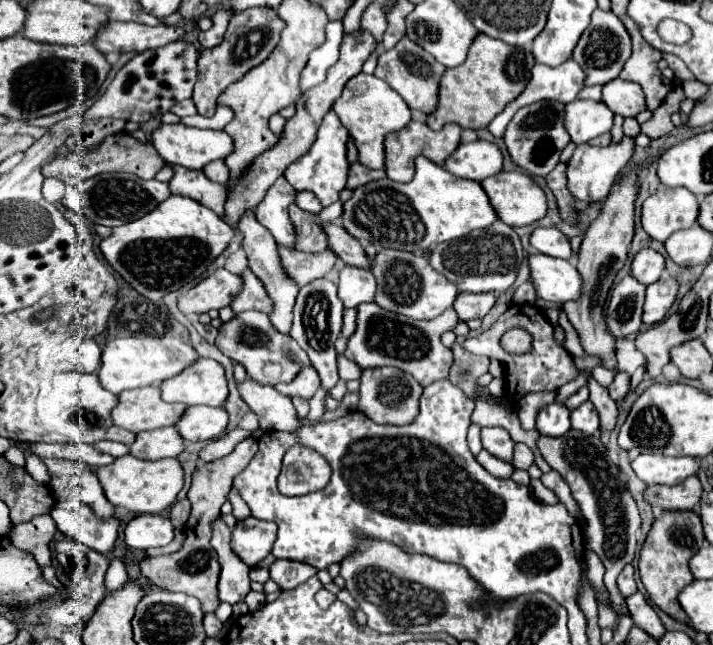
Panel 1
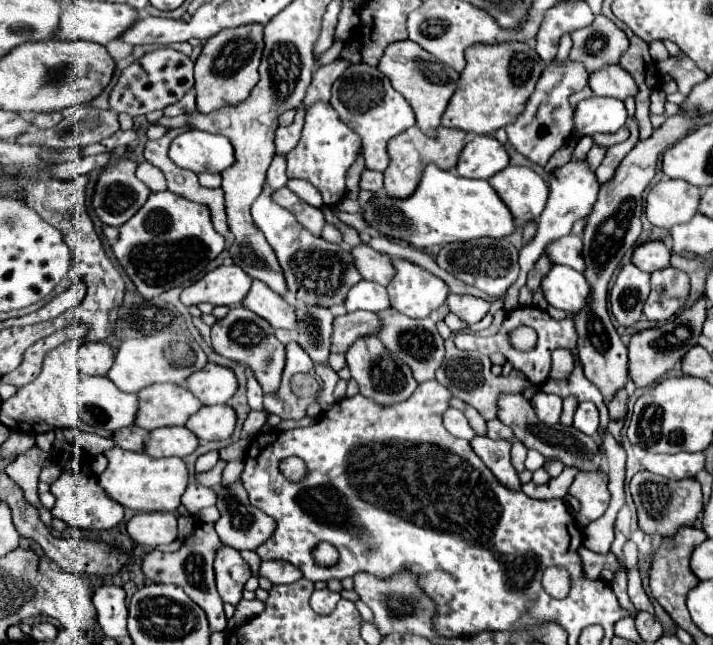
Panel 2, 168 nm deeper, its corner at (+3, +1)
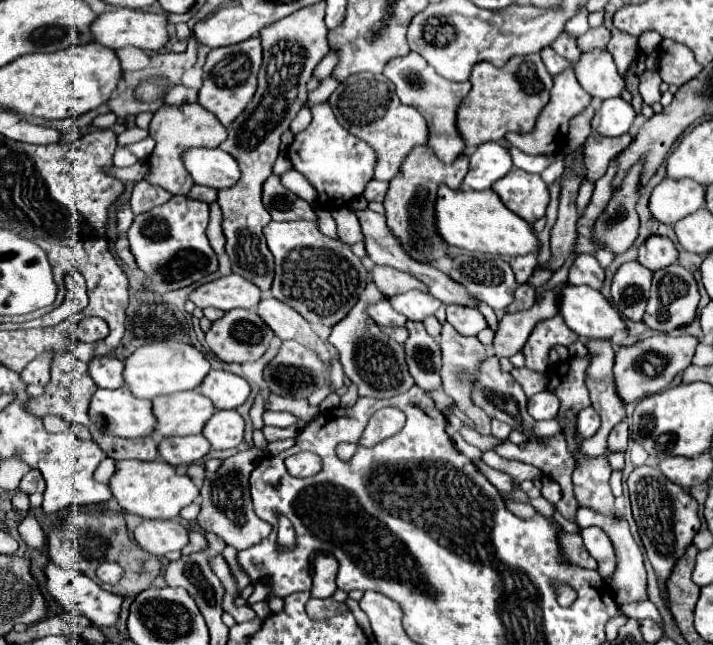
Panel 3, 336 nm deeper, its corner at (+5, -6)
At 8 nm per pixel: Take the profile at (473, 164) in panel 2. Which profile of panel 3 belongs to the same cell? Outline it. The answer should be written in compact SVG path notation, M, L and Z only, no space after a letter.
M485 142L477 146L469 160L471 164L465 176L465 184L473 190L491 188L493 182L503 178L513 166L509 150L505 150L505 146L499 142Z

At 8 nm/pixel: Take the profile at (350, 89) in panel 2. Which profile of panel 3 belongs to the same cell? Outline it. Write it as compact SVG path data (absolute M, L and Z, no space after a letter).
M361 72L349 76L345 82L337 86L337 90L329 98L329 106L333 108L341 126L349 128L351 134L365 140L377 152L377 166L374 179L391 181L399 172L407 154L417 144L427 144L429 128L425 118L415 110L399 102L395 94L395 86L383 74Z

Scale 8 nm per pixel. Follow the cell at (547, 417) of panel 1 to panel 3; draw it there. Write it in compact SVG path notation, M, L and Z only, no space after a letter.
M543 390L541 394L535 394L529 398L529 414L535 418L535 420L551 420L557 416L557 410L559 410L559 398L549 392L549 390Z

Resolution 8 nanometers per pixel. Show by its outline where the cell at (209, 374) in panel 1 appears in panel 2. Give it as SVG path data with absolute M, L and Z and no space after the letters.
M207 363L203 369L185 379L185 387L203 405L225 404L237 389L237 379L231 369Z

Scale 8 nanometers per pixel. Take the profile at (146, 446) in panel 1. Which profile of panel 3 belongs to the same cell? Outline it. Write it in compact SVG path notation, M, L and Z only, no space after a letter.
M203 434L185 436L185 438L161 438L159 440L159 456L173 466L191 464L207 456L211 450L209 440Z

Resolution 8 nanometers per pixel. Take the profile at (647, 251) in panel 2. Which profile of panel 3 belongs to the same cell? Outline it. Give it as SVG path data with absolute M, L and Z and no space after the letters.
M649 236L641 246L639 246L639 262L649 268L649 270L659 270L669 264L677 262L677 248L669 238L663 236Z

